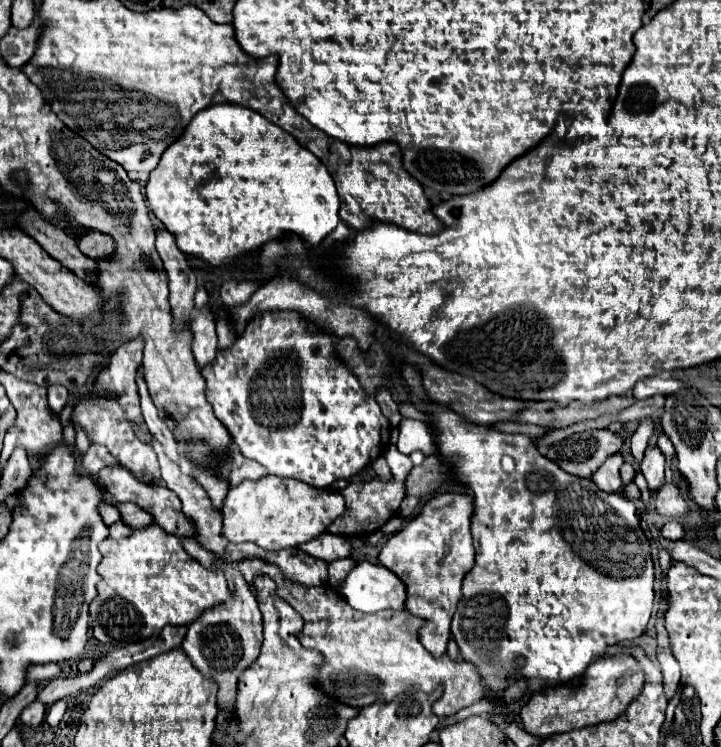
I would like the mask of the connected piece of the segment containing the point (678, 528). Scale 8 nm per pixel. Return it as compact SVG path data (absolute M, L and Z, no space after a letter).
M670 520L662 528L662 538L664 540L680 540L684 534L684 526L680 520Z

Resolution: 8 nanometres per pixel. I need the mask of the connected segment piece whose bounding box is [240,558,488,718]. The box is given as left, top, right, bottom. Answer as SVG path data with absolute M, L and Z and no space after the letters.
M254 558L240 562L240 570L248 584L252 584L252 578L256 574L268 574L278 584L278 594L290 606L294 606L294 610L298 610L304 620L302 644L324 654L324 664L320 666L322 690L344 704L362 708L376 702L380 694L386 702L390 702L394 700L394 696L398 696L400 692L408 692L410 688L434 692L434 688L442 686L444 694L434 702L434 714L444 718L482 700L488 692L488 688L482 686L482 676L474 664L466 660L454 662L448 652L444 652L444 656L440 658L434 658L422 646L422 642L418 640L418 630L422 628L422 624L426 624L426 620L420 620L410 612L358 612L350 608L350 604L346 604L336 588L304 588L300 584L290 584L282 578L282 572L276 566Z

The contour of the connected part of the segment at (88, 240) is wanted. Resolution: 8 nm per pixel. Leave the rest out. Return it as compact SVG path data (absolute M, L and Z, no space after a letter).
M86 230L80 236L76 236L76 246L80 248L82 254L90 256L92 260L108 256L114 250L112 244L114 244L114 240L110 236L106 238L106 236L102 236L102 232L96 232L96 230Z

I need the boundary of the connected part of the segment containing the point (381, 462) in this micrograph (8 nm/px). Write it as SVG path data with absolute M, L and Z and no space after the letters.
M380 456L380 458L372 464L372 468L374 468L374 472L376 472L376 476L378 476L380 480L392 480L392 472L390 472L390 466L388 466L388 462L386 462L384 456Z

